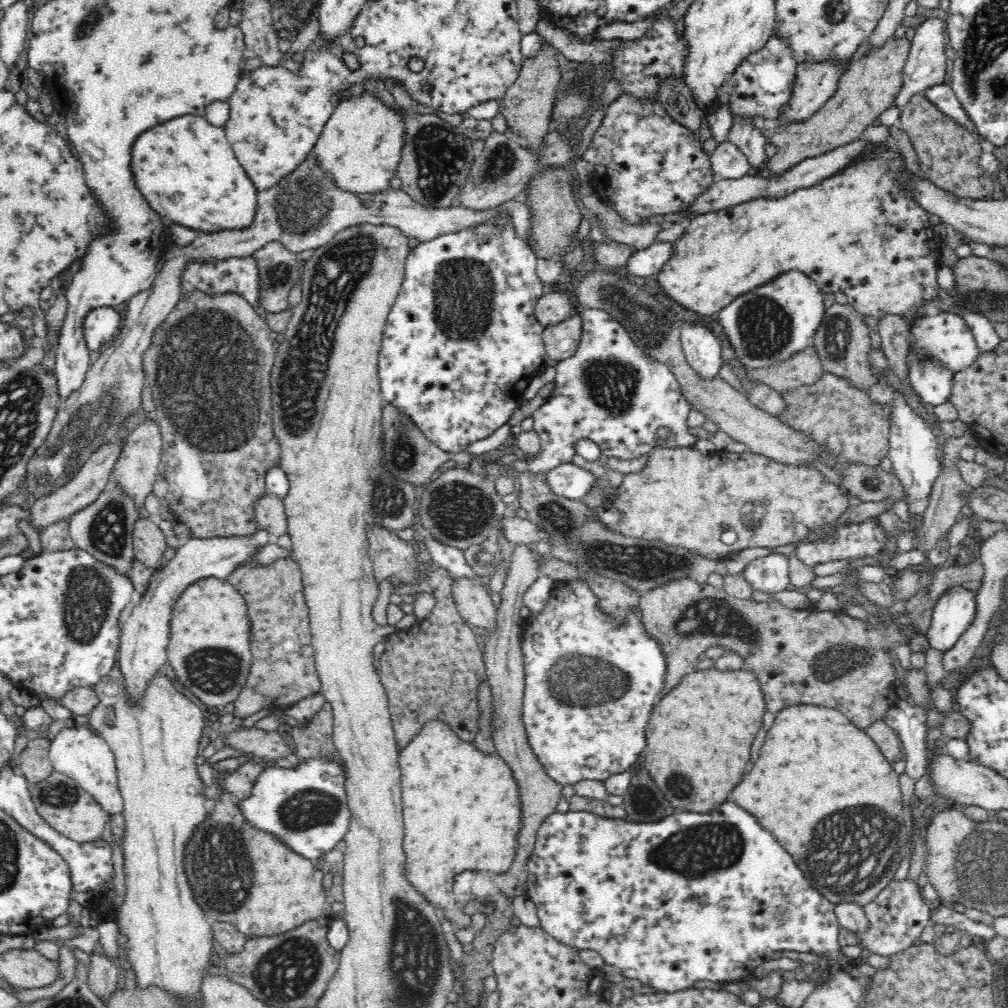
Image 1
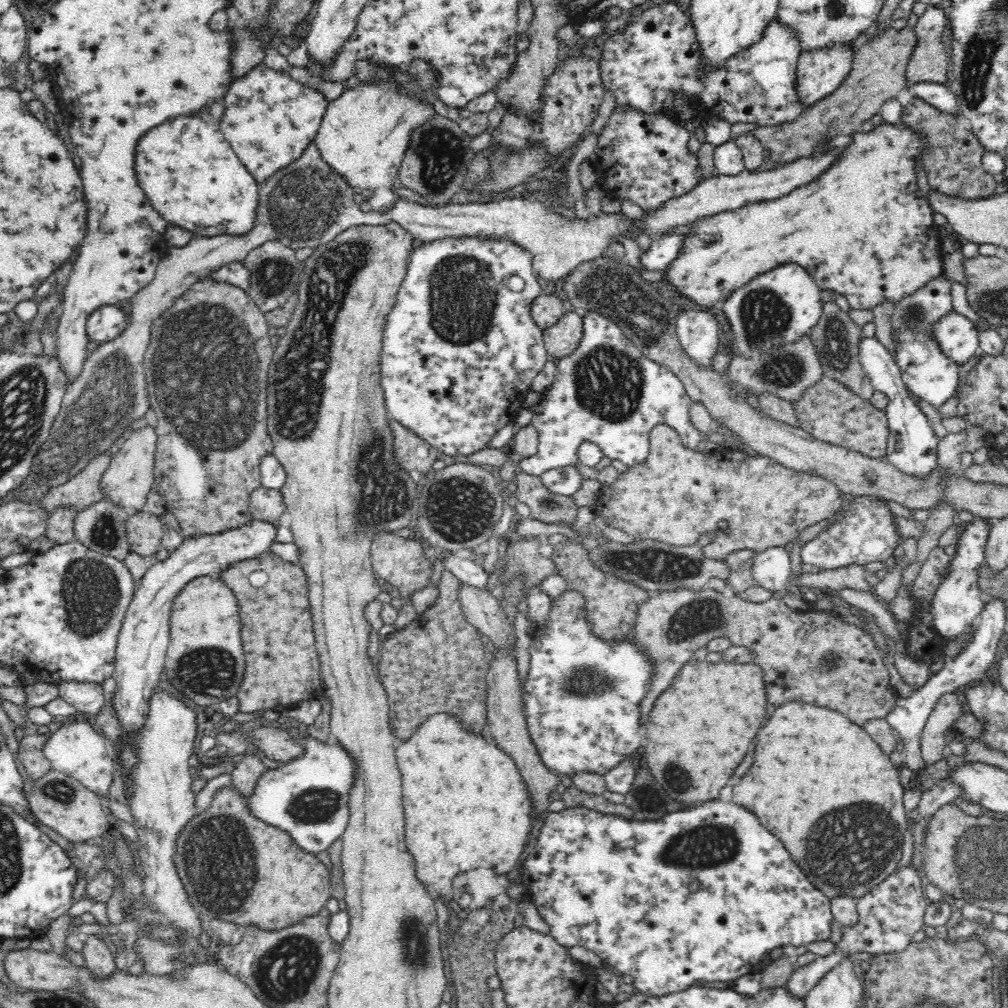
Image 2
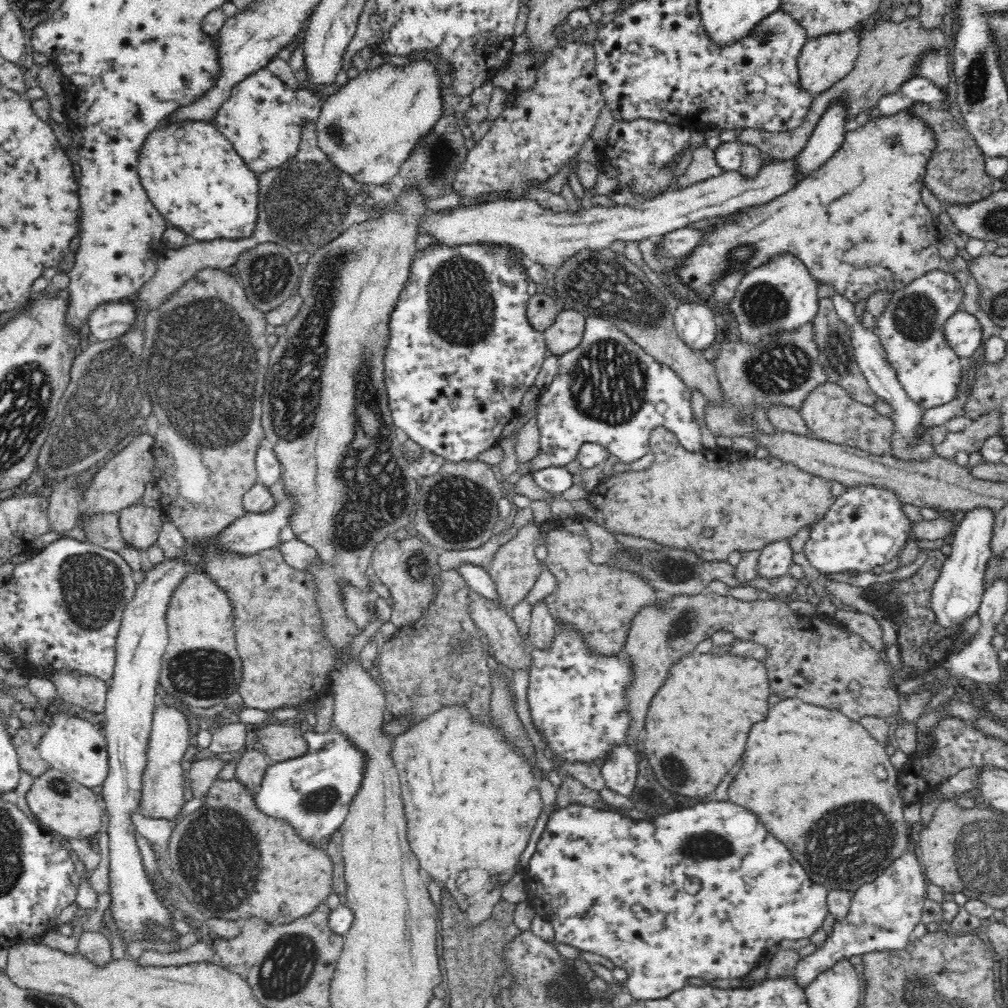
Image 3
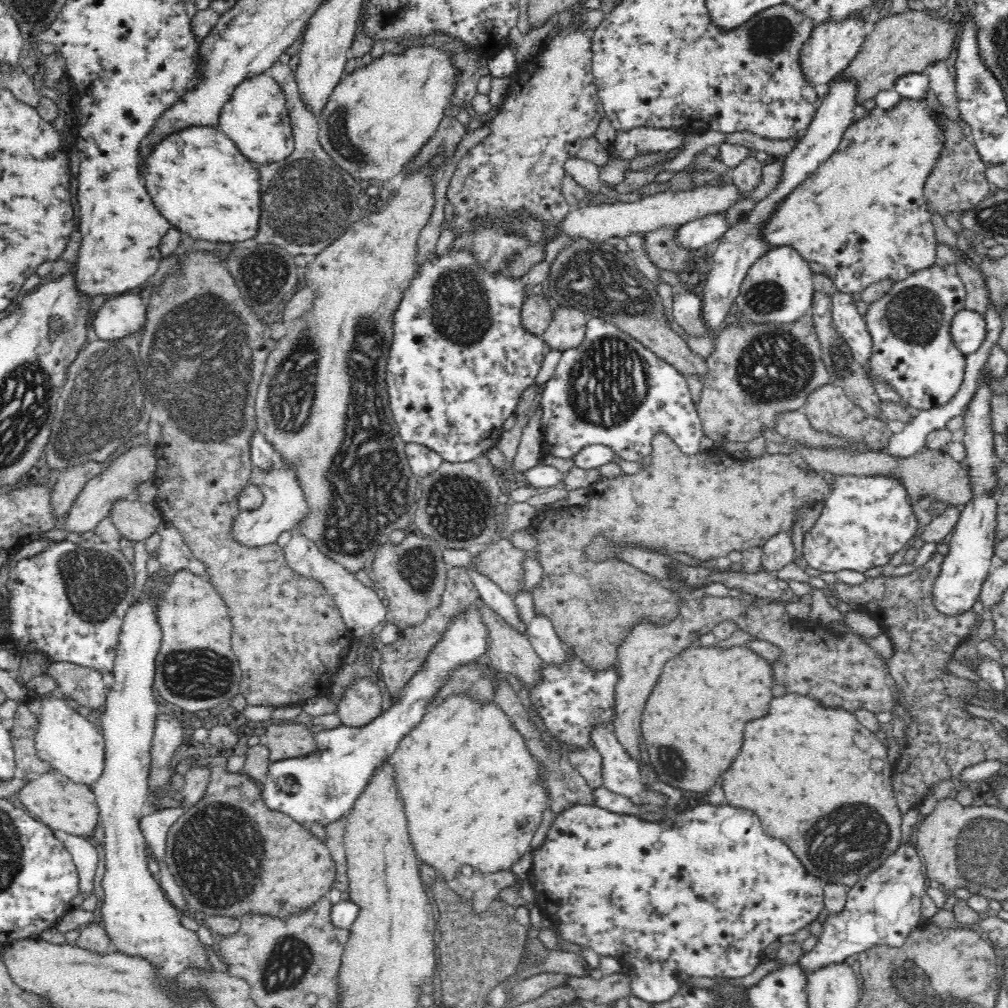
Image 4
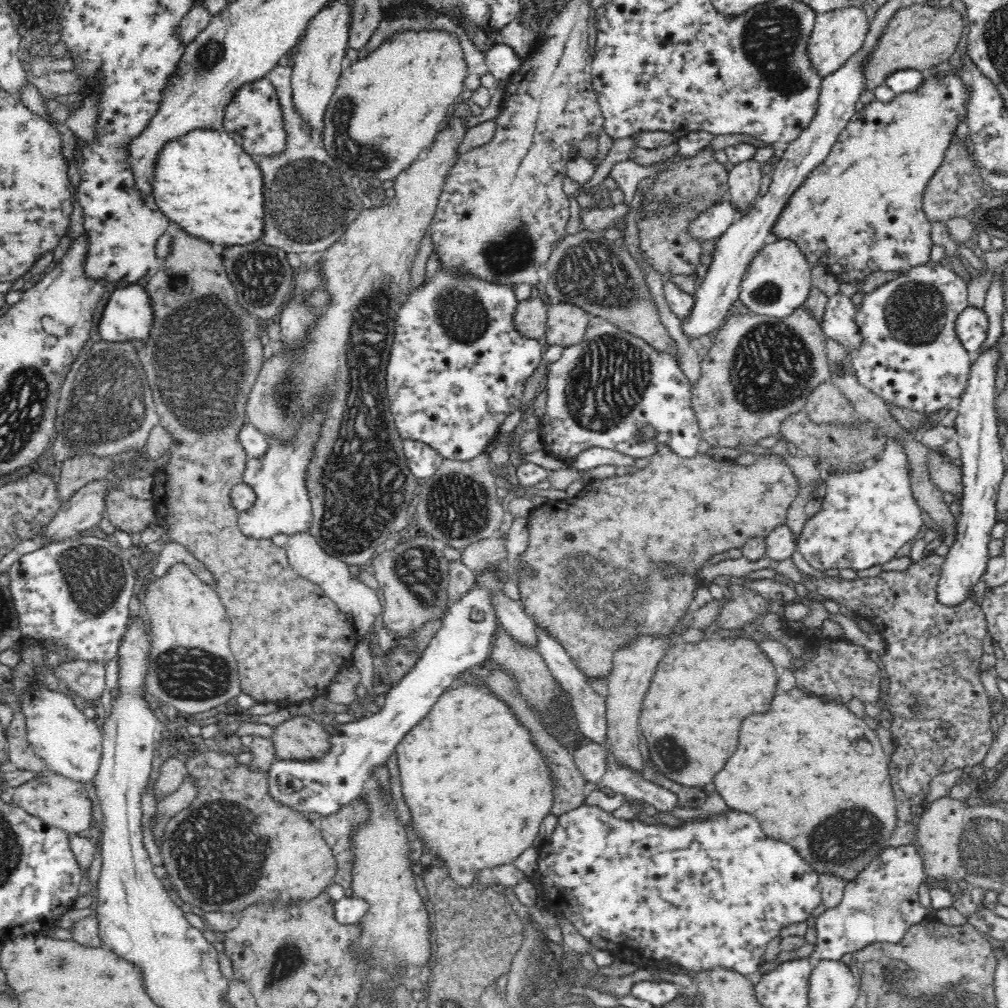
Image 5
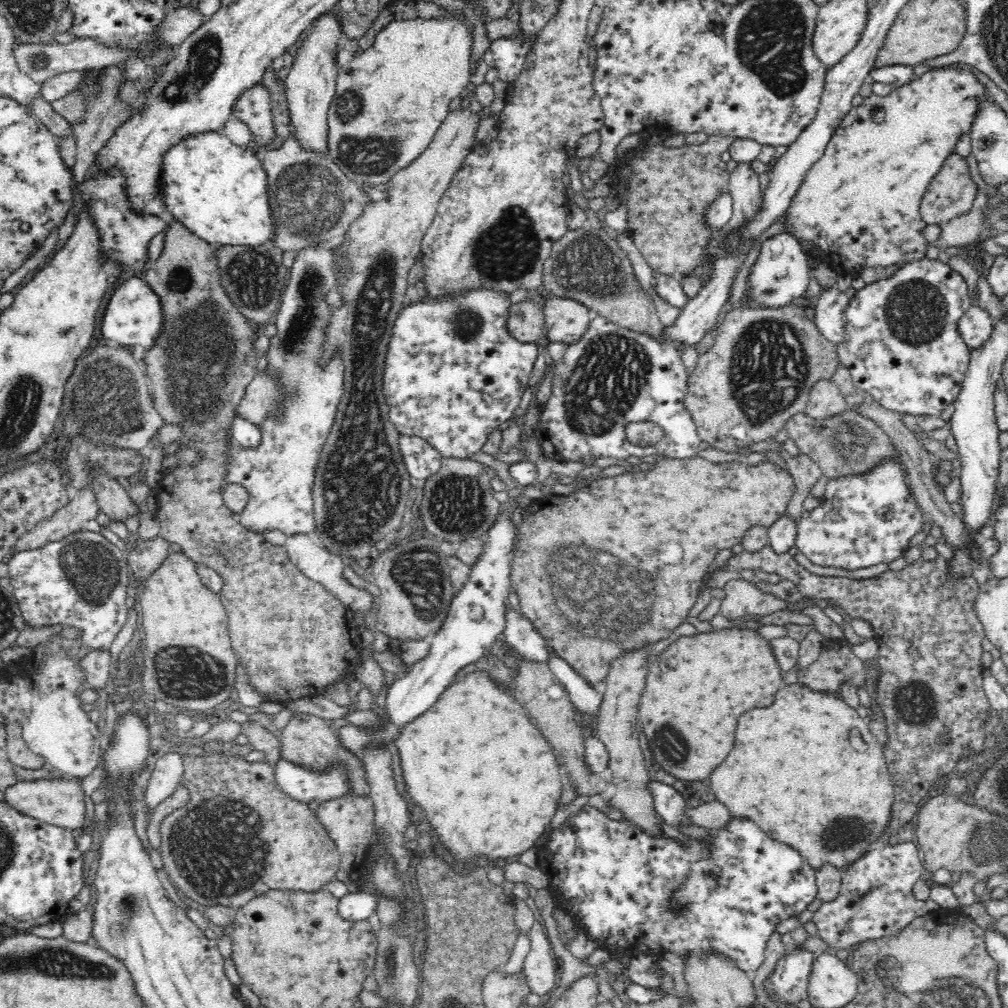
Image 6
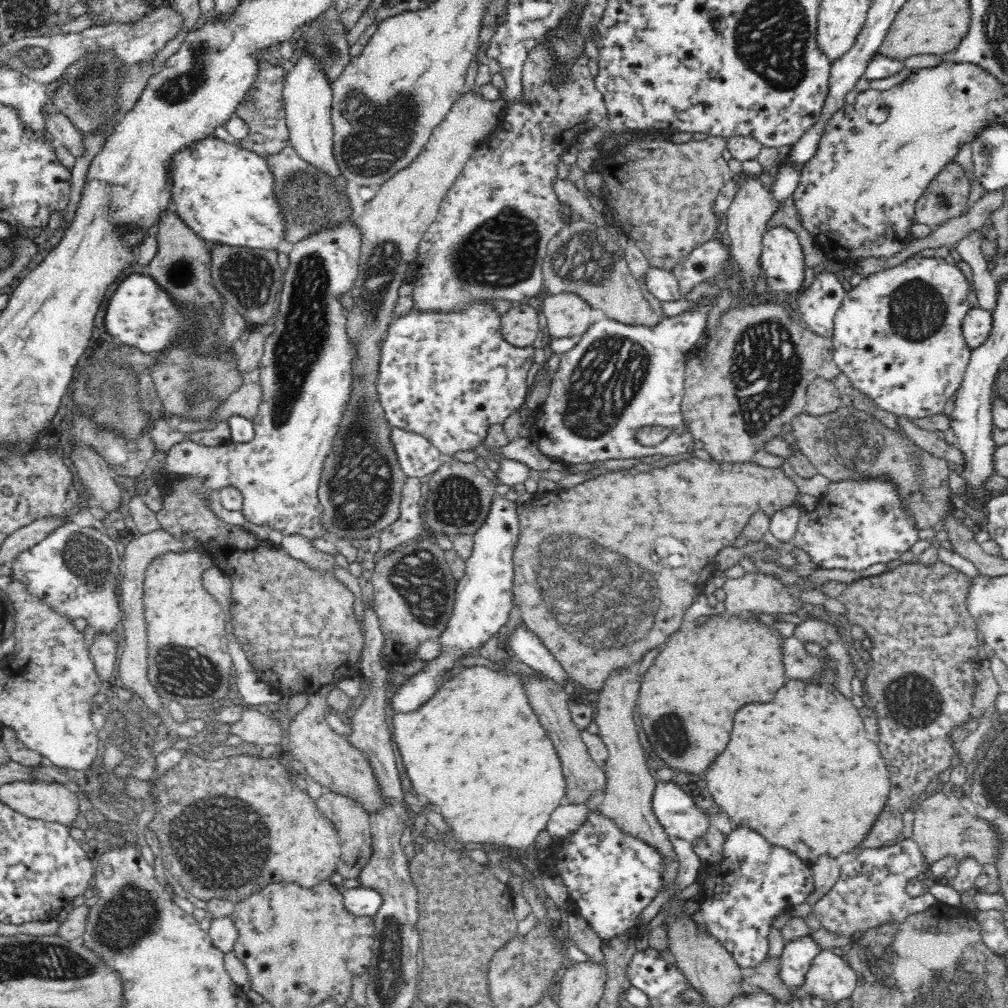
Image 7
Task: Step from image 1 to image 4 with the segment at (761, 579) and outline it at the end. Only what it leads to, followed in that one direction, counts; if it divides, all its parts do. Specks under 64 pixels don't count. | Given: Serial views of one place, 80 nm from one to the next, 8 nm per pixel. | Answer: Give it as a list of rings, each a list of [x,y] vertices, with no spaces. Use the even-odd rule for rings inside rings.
[[[780,531],[766,540],[763,544],[761,566],[767,572],[781,570],[793,562],[794,546],[791,532]]]

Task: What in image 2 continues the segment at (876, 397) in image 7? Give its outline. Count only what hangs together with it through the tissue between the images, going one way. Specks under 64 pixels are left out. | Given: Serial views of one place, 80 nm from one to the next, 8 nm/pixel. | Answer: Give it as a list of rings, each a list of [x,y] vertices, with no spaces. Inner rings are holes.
[[[940,273],[935,277],[929,278],[923,285],[920,285],[917,289],[914,289],[911,293],[902,295],[893,304],[893,311],[887,318],[887,326],[891,330],[891,336],[893,336],[893,342],[895,347],[893,348],[894,362],[898,365],[901,372],[902,381],[906,386],[906,389],[910,390],[914,396],[918,396],[920,400],[928,402],[930,406],[942,406],[944,402],[948,402],[950,398],[954,396],[958,389],[958,375],[961,365],[956,363],[950,355],[944,353],[944,349],[940,347],[940,343],[936,341],[934,337],[934,326],[950,312],[954,310],[954,300],[952,300],[952,278],[950,276]]]

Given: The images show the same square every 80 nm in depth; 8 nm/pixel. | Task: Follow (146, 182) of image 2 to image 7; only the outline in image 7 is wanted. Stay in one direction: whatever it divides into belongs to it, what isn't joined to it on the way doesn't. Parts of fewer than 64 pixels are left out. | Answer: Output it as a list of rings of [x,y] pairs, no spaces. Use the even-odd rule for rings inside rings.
[[[210,136],[207,140],[202,140],[190,149],[177,154],[174,162],[171,207],[196,234],[209,244],[248,246],[252,249],[278,252],[278,244],[286,238],[288,220],[282,214],[282,208],[278,204],[276,192],[274,192],[275,177],[266,157]]]

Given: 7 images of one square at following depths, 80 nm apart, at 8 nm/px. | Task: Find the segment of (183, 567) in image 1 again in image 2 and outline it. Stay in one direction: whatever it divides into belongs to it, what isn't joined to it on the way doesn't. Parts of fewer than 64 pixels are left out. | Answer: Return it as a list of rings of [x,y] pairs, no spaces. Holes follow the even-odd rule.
[[[252,517],[245,523],[218,534],[185,538],[166,560],[150,562],[149,569],[140,579],[138,590],[135,590],[128,605],[120,634],[117,636],[115,673],[112,676],[115,689],[111,692],[109,703],[114,717],[118,719],[122,738],[119,738],[117,747],[113,748],[115,765],[107,786],[108,800],[126,806],[136,790],[134,772],[138,768],[140,757],[134,739],[143,732],[149,722],[150,702],[159,688],[158,683],[170,642],[170,612],[174,598],[190,579],[197,576],[216,577],[233,562],[256,558],[265,553],[276,542],[276,530],[278,526],[274,521]]]

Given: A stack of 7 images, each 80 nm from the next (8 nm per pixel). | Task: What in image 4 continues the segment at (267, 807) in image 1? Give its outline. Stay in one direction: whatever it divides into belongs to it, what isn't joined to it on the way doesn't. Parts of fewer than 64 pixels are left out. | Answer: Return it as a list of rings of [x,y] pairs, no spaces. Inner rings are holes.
[[[480,596],[466,610],[452,616],[446,630],[439,636],[424,664],[403,684],[399,695],[388,710],[378,713],[364,726],[338,726],[316,734],[318,750],[300,758],[277,760],[269,766],[262,782],[262,796],[270,809],[284,811],[306,825],[316,822],[327,825],[348,813],[355,801],[389,757],[394,754],[402,738],[425,718],[438,690],[446,685],[454,670],[485,661],[489,649],[489,626],[485,622],[485,601]]]

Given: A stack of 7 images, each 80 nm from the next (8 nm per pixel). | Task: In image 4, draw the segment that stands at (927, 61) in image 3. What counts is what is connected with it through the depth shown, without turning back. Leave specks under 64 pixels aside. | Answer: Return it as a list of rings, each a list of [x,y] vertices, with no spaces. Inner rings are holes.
[[[944,61],[936,62],[936,64],[928,66],[922,73],[929,78],[929,88],[934,90],[937,95],[946,117],[949,117],[950,121],[954,121],[954,123],[963,120],[958,108],[955,80],[948,73],[946,63]]]

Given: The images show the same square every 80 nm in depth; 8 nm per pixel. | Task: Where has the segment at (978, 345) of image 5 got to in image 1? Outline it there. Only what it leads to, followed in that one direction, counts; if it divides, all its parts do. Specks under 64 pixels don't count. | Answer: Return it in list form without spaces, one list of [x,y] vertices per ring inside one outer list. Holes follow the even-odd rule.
[[[950,310],[926,316],[920,324],[916,324],[914,329],[908,332],[908,344],[910,343],[916,345],[918,350],[924,351],[928,356],[946,363],[954,372],[966,369],[981,352],[968,323],[961,315]]]

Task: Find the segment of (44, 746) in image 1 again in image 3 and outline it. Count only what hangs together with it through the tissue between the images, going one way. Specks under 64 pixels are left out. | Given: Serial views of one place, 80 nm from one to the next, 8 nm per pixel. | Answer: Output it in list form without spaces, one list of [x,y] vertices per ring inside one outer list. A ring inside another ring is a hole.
[[[22,709],[16,712],[16,718],[20,720],[20,728],[12,734],[19,767],[28,775],[37,776],[44,774],[50,766],[42,760],[38,750],[40,738],[47,733],[47,724],[42,722],[32,709]]]

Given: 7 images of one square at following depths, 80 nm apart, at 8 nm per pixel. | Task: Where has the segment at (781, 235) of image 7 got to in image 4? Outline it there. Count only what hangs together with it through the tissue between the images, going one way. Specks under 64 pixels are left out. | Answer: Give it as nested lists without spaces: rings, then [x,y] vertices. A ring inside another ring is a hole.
[[[792,246],[770,247],[748,269],[735,304],[748,321],[792,322],[810,314],[813,273],[806,259]]]

